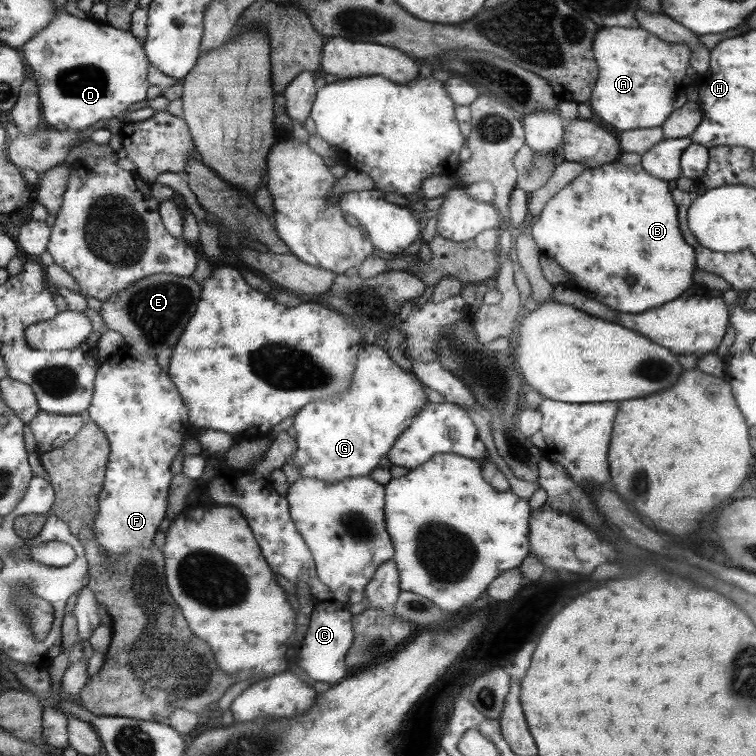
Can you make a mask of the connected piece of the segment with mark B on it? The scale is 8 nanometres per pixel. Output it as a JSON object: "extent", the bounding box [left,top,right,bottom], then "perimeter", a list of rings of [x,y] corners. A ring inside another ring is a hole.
{"extent":[529,161,697,315],"perimeter":[[[615,161],[610,164],[603,164],[599,167],[593,167],[590,169],[584,169],[582,174],[578,175],[572,182],[568,183],[563,190],[560,190],[555,196],[544,206],[543,212],[537,217],[536,224],[529,229],[532,233],[532,238],[534,238],[538,248],[540,249],[540,254],[546,257],[552,258],[561,266],[562,269],[566,270],[570,274],[570,278],[574,280],[573,288],[577,289],[584,296],[592,298],[592,300],[598,300],[606,306],[612,306],[610,310],[615,310],[617,312],[628,312],[628,314],[636,315],[650,308],[656,308],[664,302],[672,302],[680,297],[680,295],[688,290],[693,284],[695,284],[693,274],[697,268],[696,266],[696,254],[694,247],[690,246],[682,236],[680,232],[680,226],[678,221],[678,211],[676,210],[676,204],[671,196],[673,185],[664,180],[650,175],[650,172],[642,167],[641,164],[636,166],[626,166],[620,161]],[[628,278],[636,278],[636,284],[628,284],[626,280]]]}

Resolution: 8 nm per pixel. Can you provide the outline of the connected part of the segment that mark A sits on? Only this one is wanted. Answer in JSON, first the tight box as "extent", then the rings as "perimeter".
{"extent":[585,27,690,132],"perimeter":[[[603,27],[598,32],[593,45],[594,55],[597,56],[600,75],[593,88],[593,95],[585,108],[594,110],[604,122],[611,124],[619,132],[661,127],[674,111],[686,104],[686,70],[690,66],[690,46],[660,40],[653,33],[646,32],[642,27]]]}

